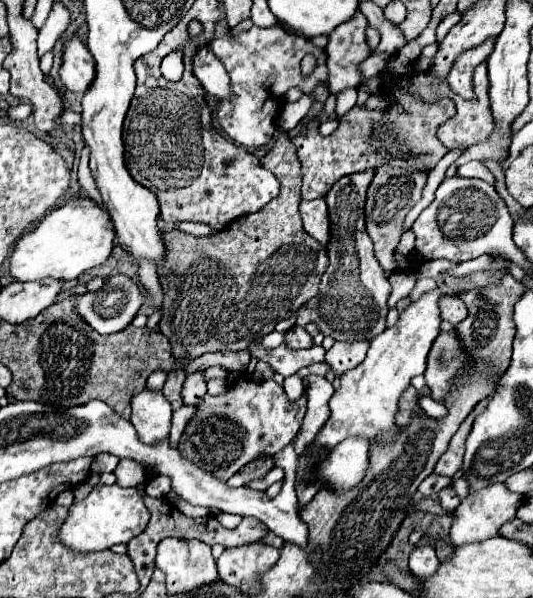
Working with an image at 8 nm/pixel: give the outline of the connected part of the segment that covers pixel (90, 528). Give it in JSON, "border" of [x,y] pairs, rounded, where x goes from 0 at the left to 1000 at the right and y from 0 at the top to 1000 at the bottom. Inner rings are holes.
{"border":[[[184,809],[173,816],[165,833],[131,846],[124,870],[109,886],[109,900],[113,910],[139,923],[188,923],[210,916],[214,910],[244,906],[251,896],[270,890],[278,870],[281,856],[270,846],[270,836],[255,816],[225,816],[221,809]]]}

